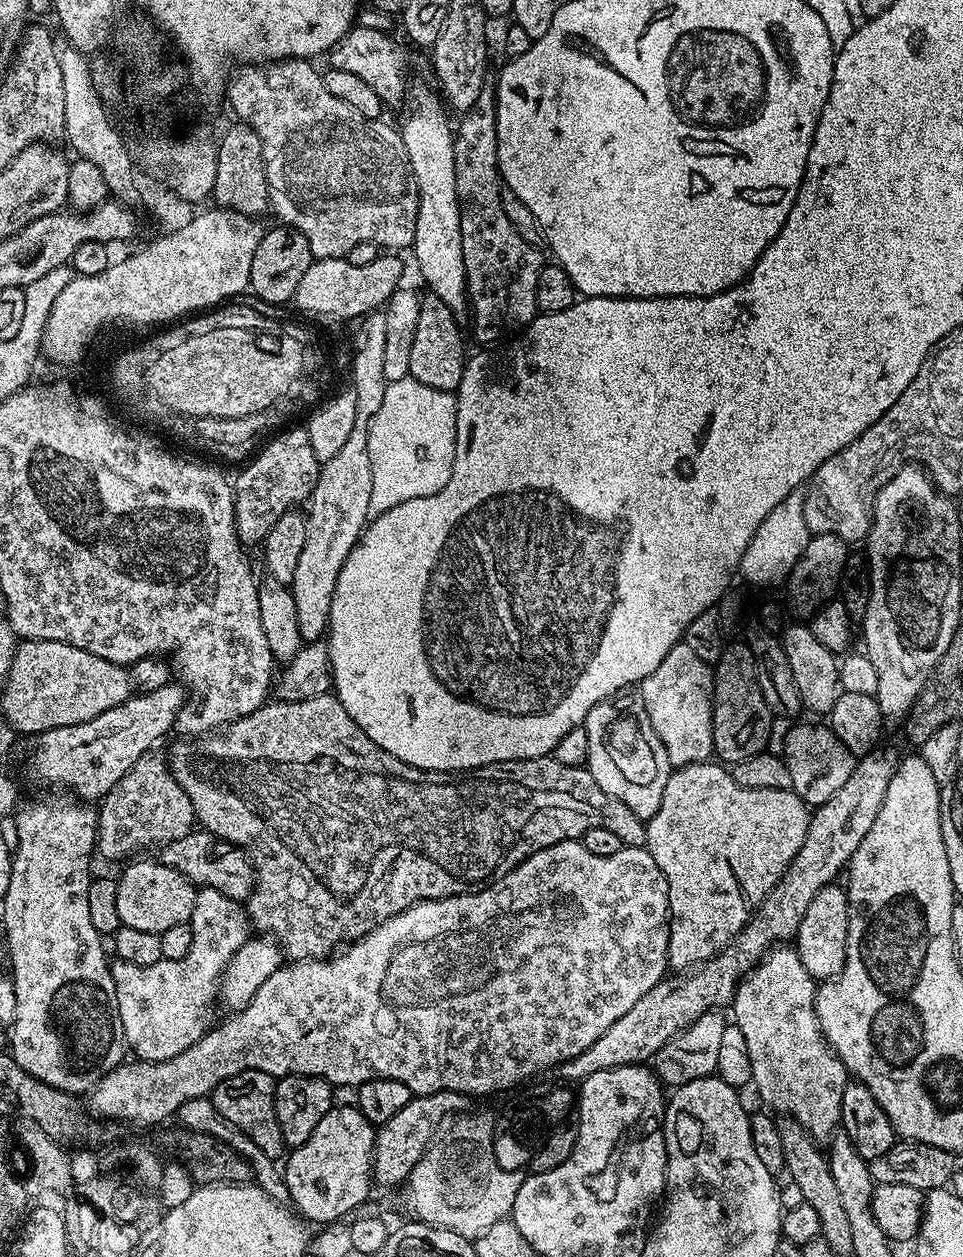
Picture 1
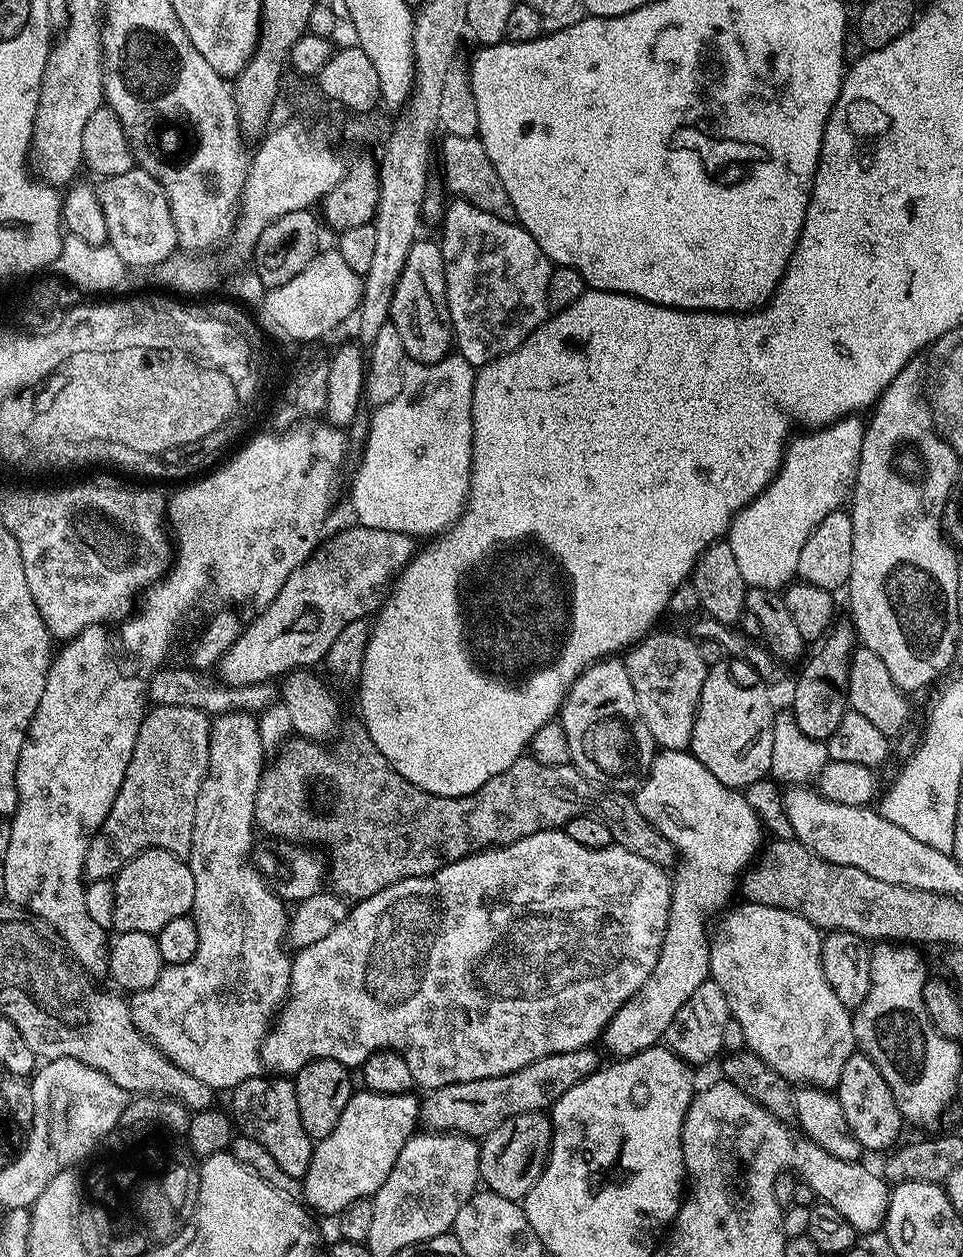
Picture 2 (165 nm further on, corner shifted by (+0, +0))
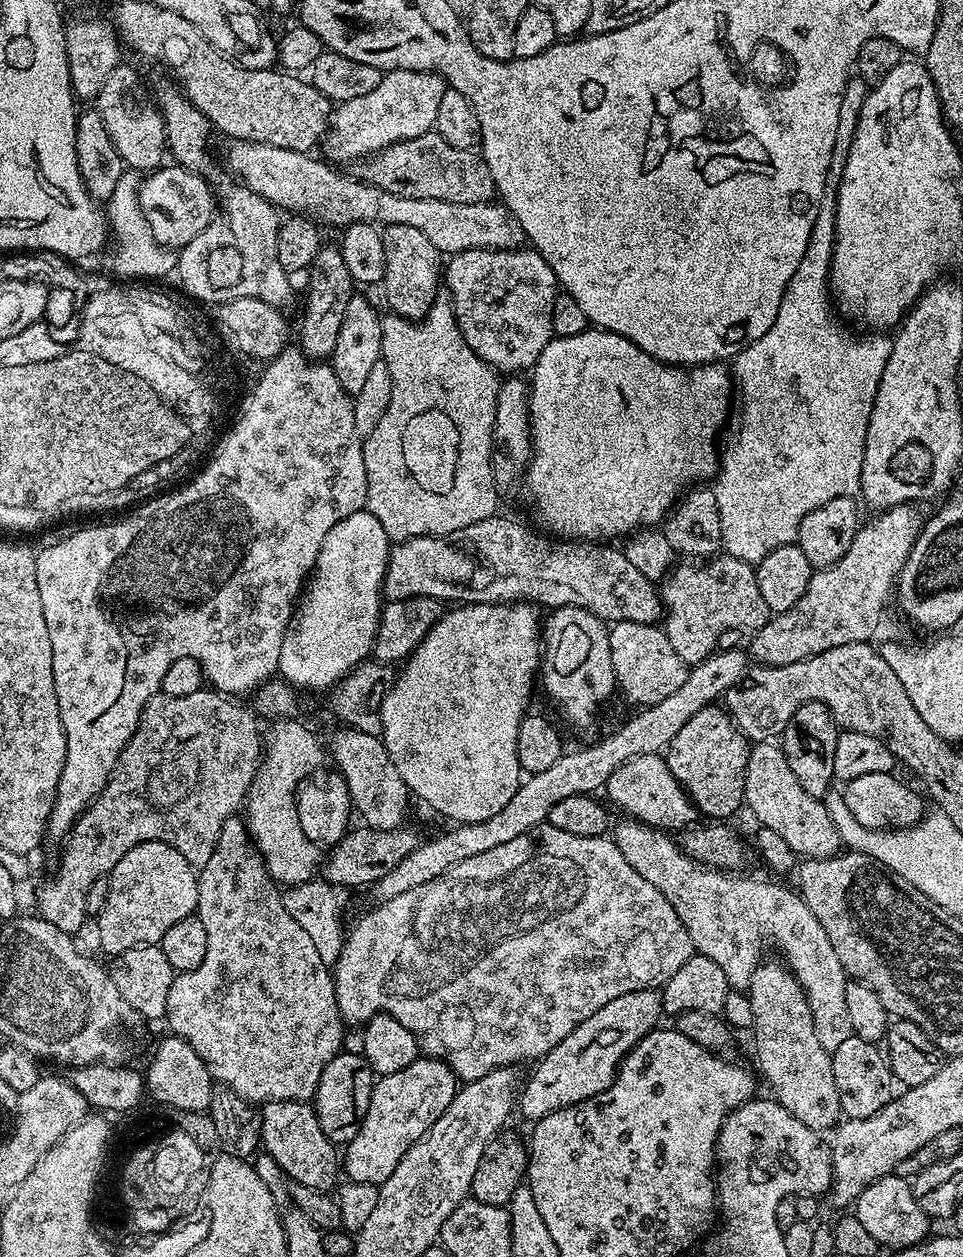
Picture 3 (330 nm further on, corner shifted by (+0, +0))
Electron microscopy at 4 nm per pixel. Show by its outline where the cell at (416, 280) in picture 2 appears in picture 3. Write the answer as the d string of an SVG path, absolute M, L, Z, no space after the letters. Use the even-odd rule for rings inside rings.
M385 224L380 228L382 246L386 249L386 274L382 291L391 311L404 320L419 321L438 299L442 288L442 253L433 246L430 238L414 226Z

